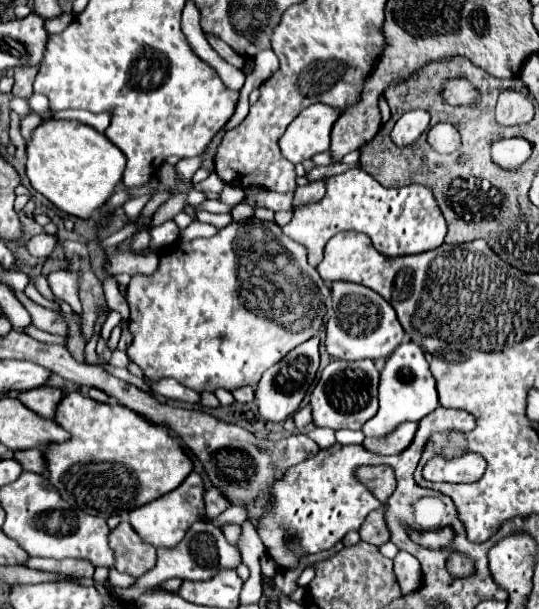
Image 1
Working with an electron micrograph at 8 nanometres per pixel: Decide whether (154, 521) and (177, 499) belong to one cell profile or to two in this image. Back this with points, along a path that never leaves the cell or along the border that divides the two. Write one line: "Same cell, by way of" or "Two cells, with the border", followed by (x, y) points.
Same cell, by way of (151, 515)

